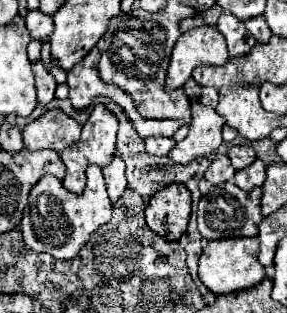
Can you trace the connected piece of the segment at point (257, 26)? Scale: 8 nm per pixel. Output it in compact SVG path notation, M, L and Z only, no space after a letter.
M255 16L255 18L251 18L251 20L245 20L245 26L247 26L249 34L255 36L255 40L257 40L259 44L269 42L271 30L269 30L269 26L267 26L267 22L265 22L263 16Z

